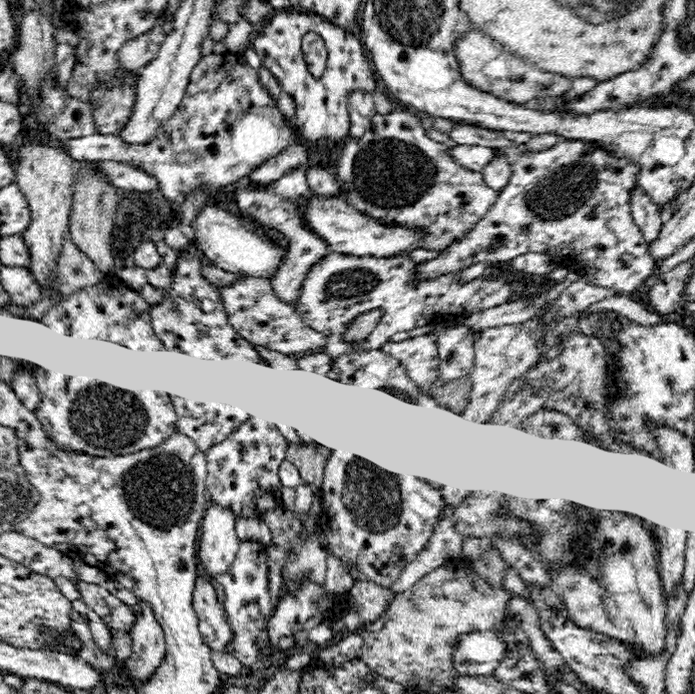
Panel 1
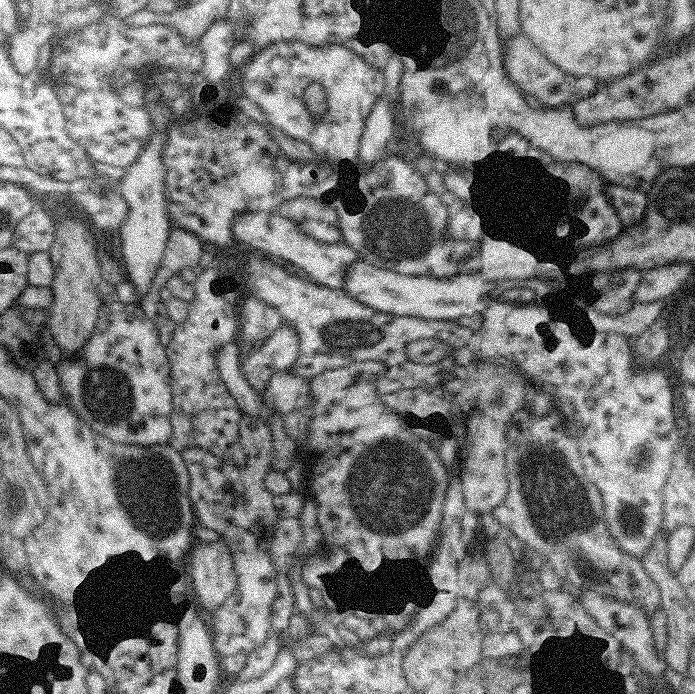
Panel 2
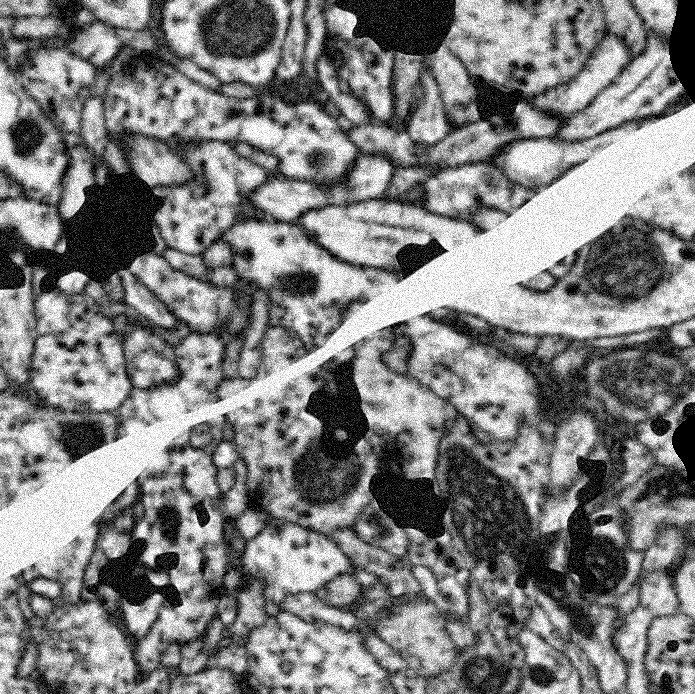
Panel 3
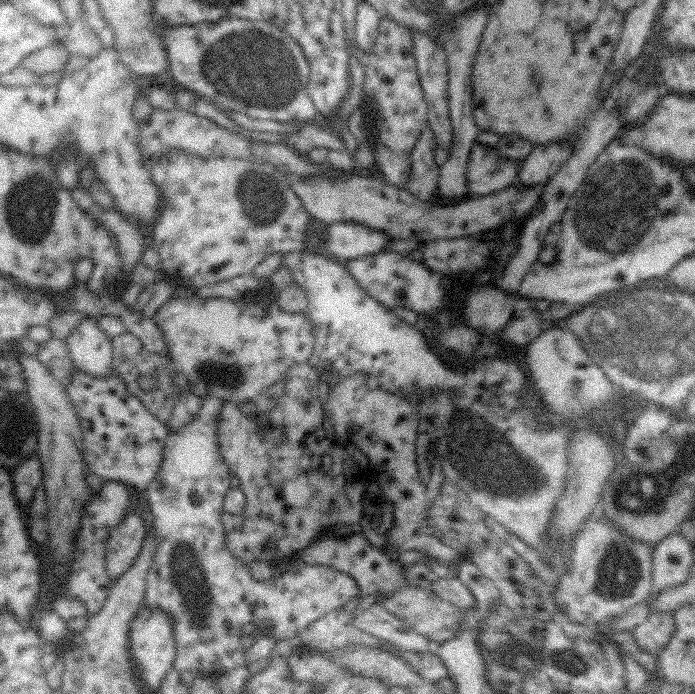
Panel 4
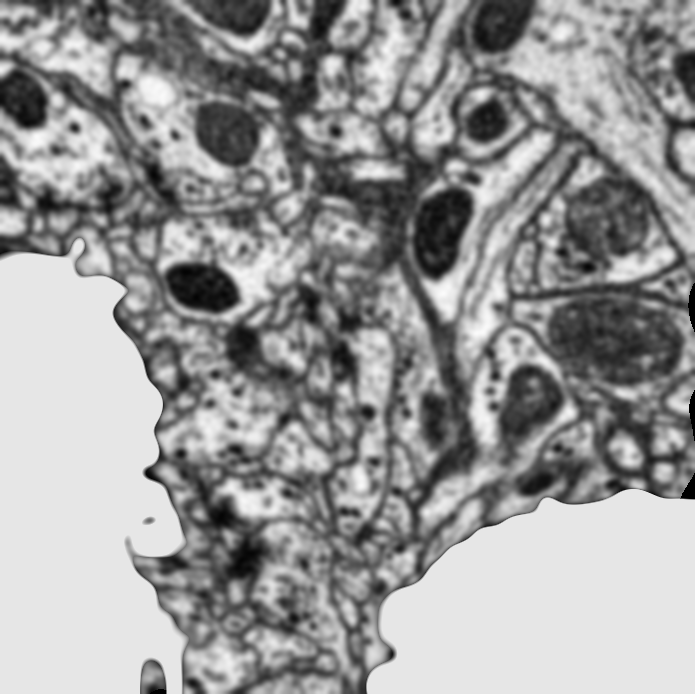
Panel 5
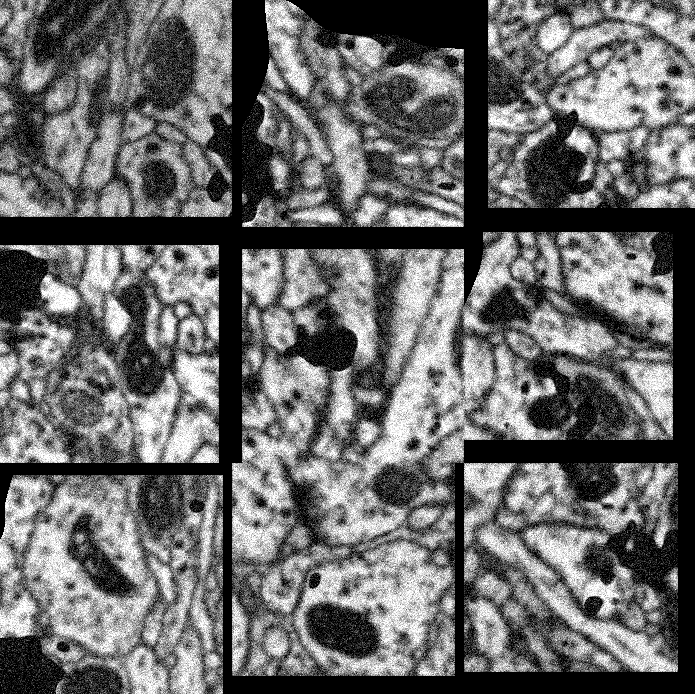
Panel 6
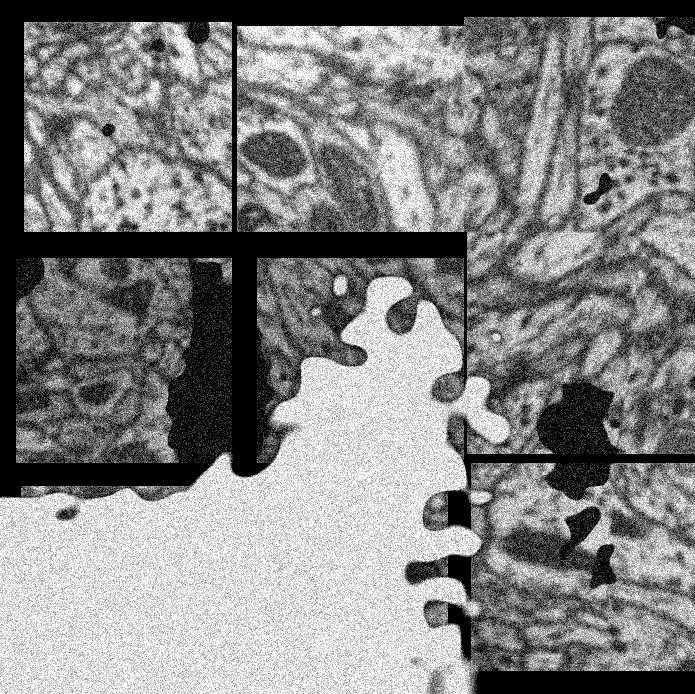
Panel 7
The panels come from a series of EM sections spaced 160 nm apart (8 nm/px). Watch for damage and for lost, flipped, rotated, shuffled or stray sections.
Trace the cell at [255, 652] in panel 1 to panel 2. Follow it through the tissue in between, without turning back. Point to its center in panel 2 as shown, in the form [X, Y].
[232, 500]

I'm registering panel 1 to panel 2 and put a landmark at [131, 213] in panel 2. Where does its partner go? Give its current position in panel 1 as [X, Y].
[113, 179]

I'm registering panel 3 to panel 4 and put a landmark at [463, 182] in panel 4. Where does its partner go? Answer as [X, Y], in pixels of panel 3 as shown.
[443, 118]

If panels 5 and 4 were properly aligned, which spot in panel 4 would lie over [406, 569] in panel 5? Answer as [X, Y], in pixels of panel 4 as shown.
[499, 599]

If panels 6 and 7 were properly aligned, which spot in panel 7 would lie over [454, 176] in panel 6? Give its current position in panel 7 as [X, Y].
[121, 90]

